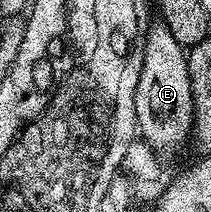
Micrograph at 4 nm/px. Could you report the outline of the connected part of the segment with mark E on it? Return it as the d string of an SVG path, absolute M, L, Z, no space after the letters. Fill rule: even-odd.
M164 24L150 25L145 31L143 68L139 72L139 84L135 88L135 112L140 137L154 153L164 156L184 152L185 141L190 141L193 132L189 59L186 47L181 46L175 36L171 36Z

